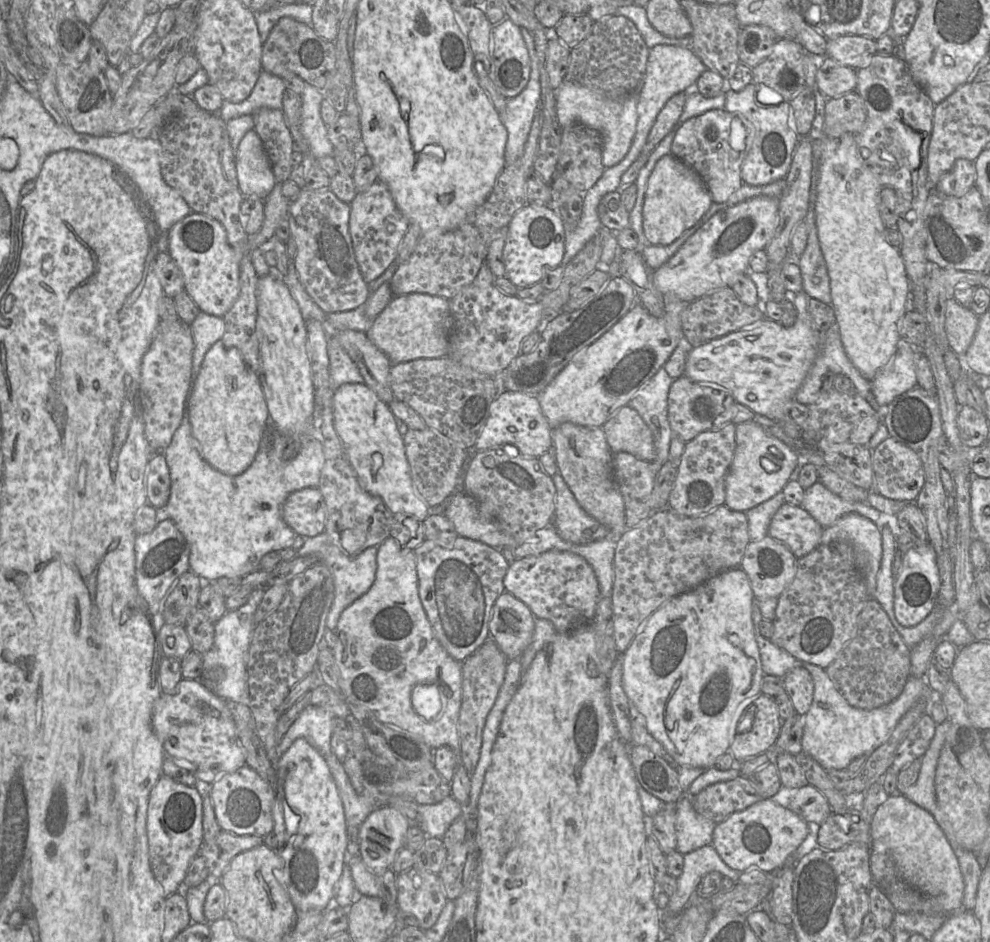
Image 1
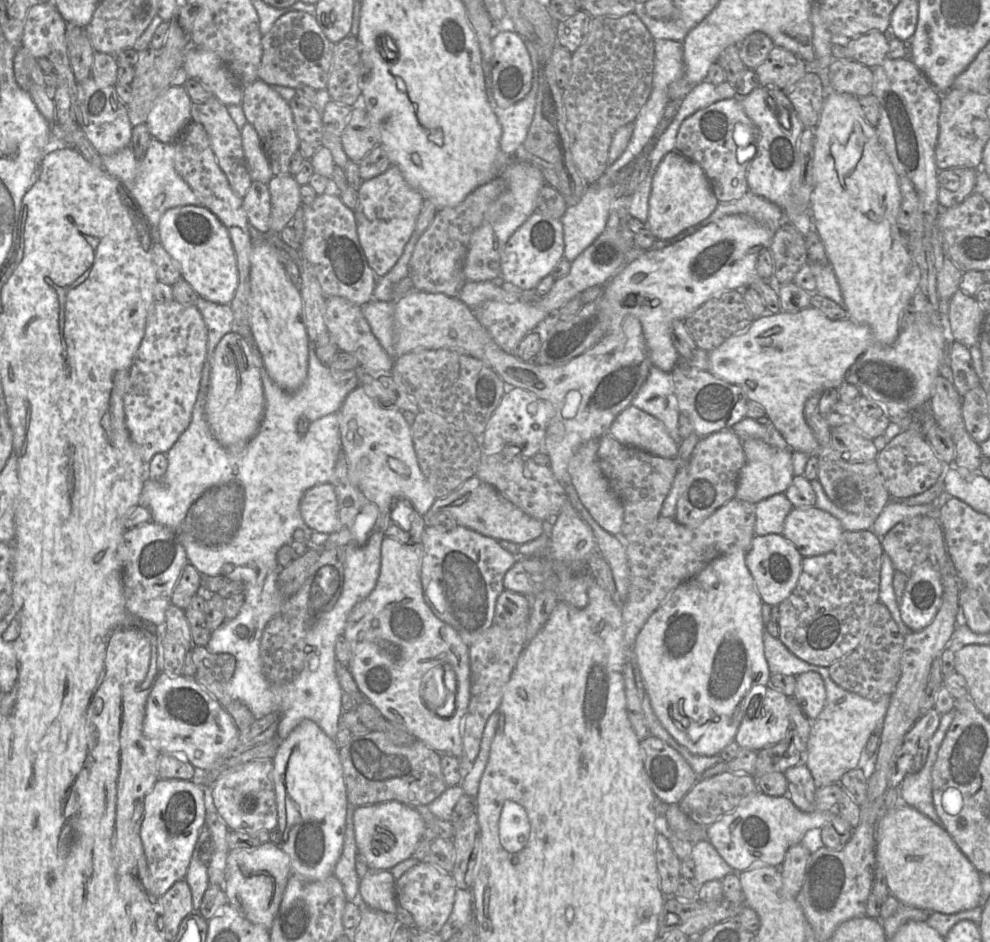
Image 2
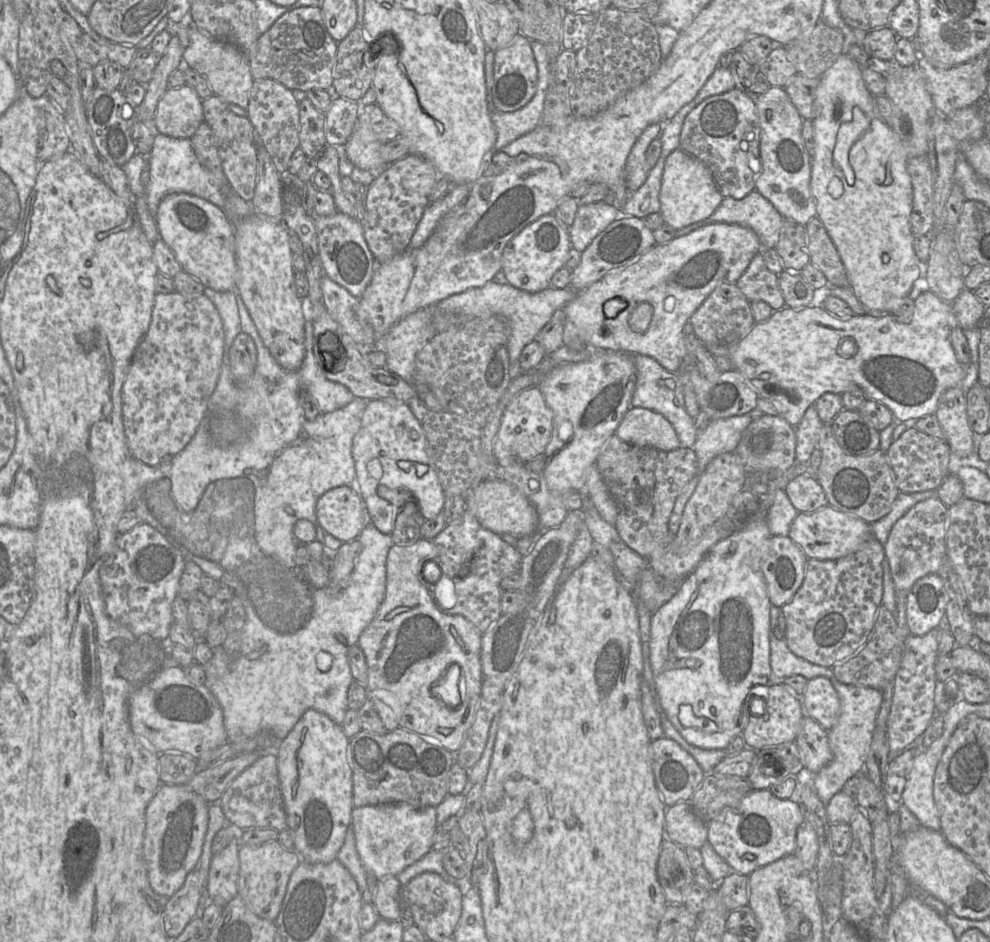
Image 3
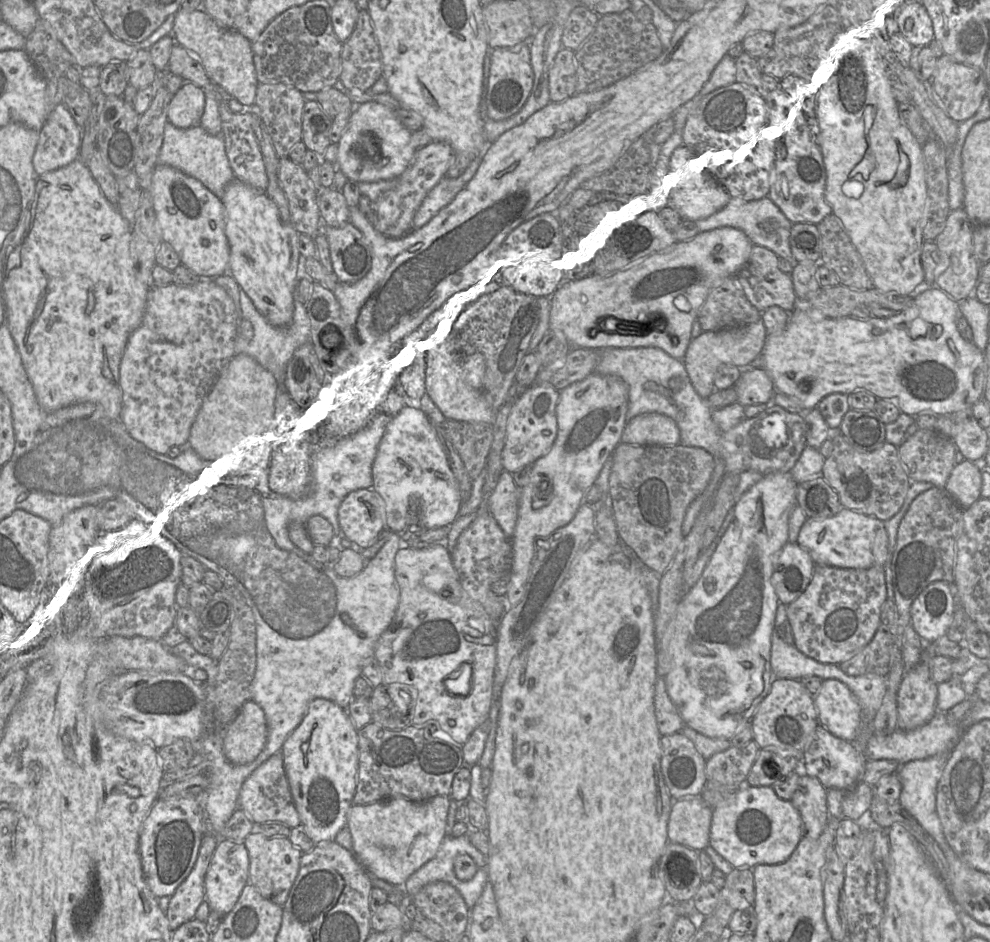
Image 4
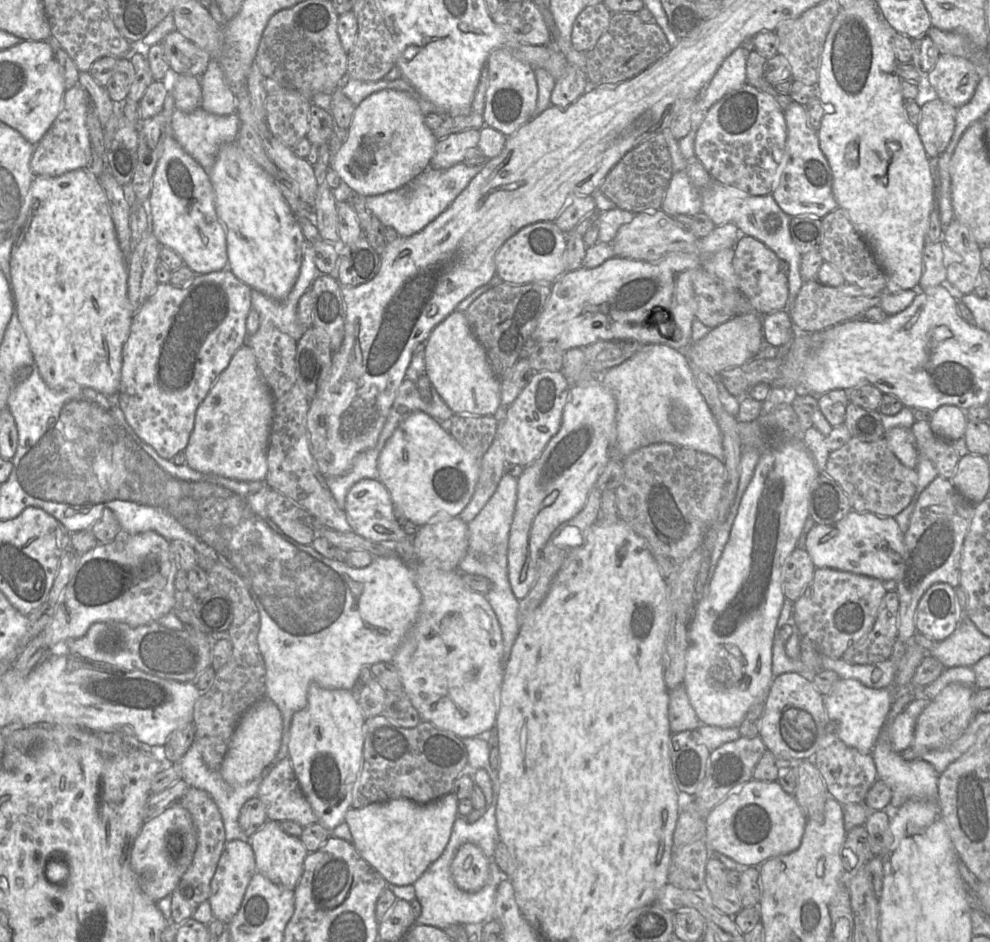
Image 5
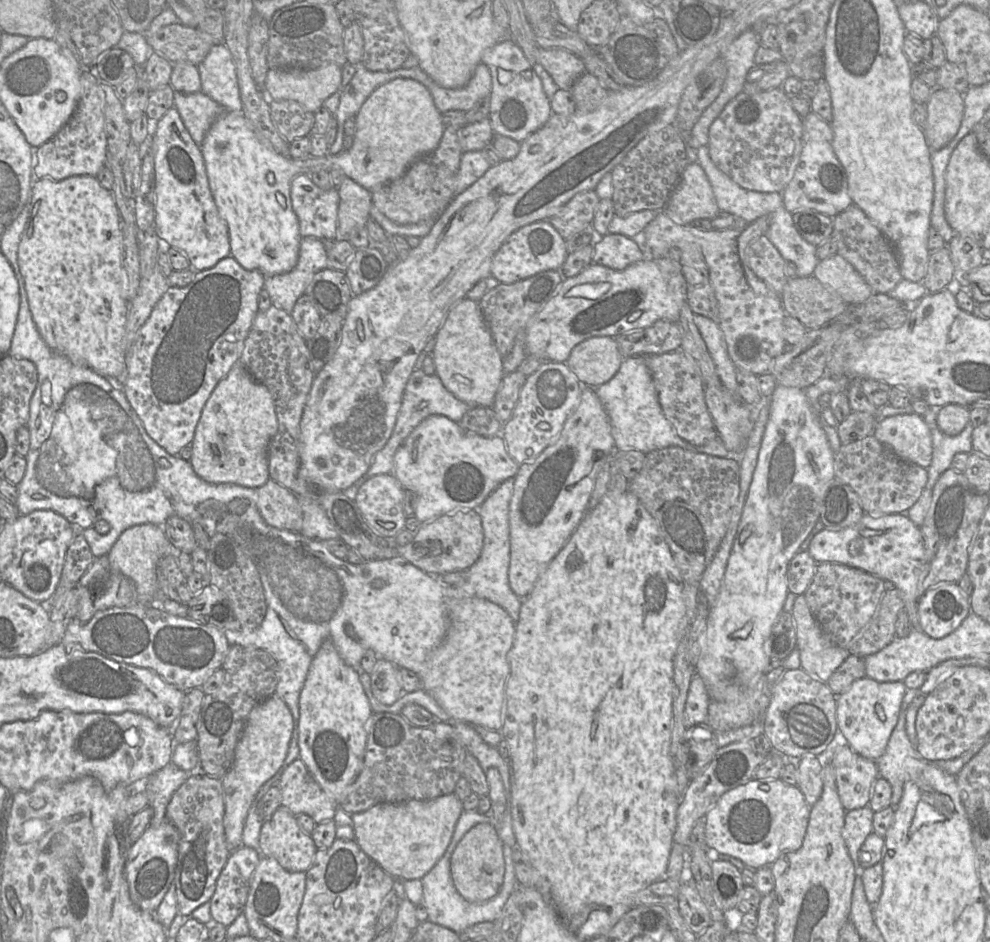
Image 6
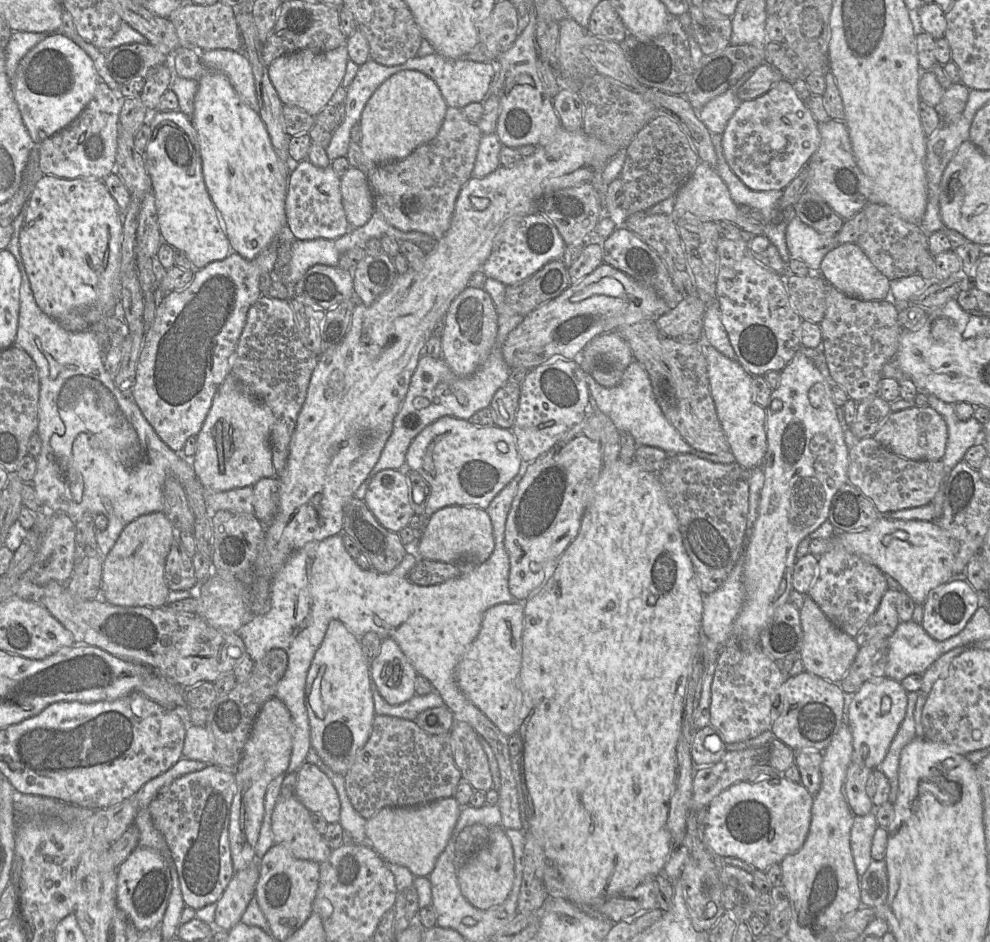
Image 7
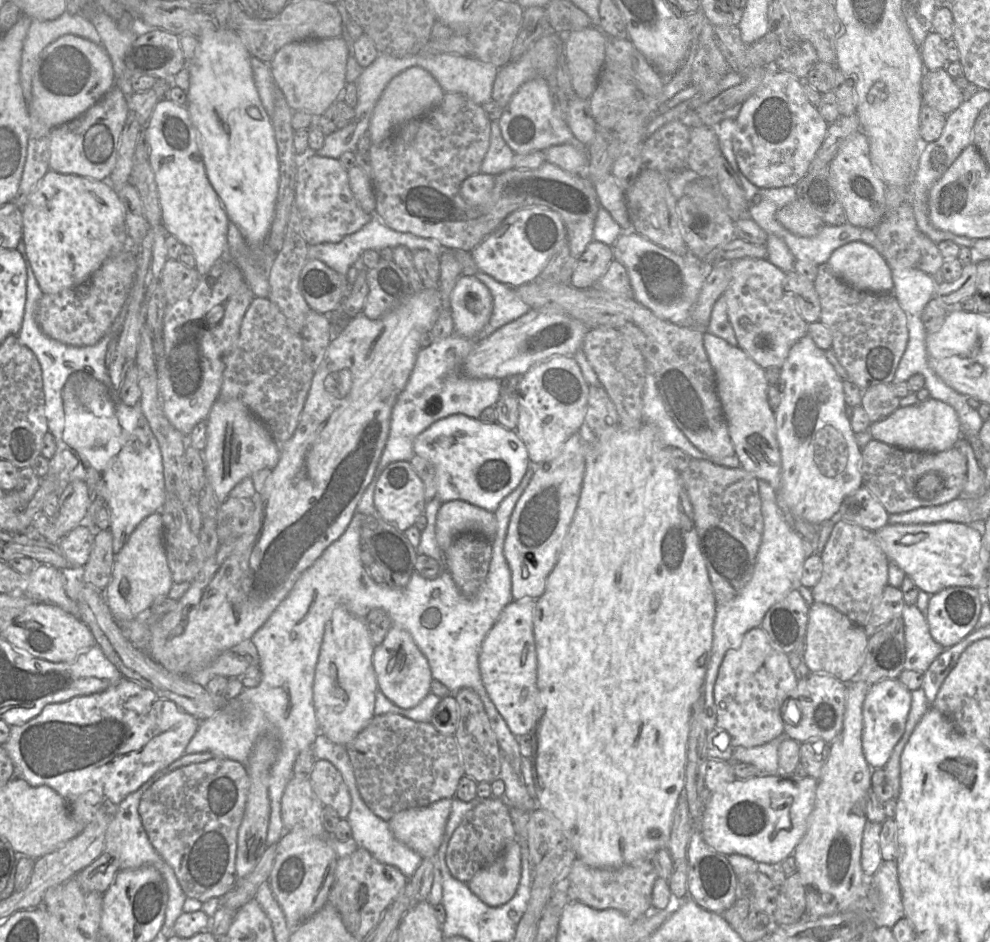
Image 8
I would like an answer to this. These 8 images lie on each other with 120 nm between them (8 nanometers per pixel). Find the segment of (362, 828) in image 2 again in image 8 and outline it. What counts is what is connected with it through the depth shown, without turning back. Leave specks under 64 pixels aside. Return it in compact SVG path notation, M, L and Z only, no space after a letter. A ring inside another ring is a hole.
M452 798L428 806L405 809L388 820L394 836L422 858L437 855L451 812Z

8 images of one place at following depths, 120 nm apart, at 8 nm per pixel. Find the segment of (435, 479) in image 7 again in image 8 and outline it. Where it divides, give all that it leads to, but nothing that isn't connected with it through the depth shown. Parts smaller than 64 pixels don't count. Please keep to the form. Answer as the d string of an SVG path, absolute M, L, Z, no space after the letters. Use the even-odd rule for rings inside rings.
M454 414L433 423L420 433L413 443L414 454L430 461L436 469L436 497L442 502L463 500L494 513L501 501L520 483L529 463L524 442L515 430L497 422L484 423L464 414Z

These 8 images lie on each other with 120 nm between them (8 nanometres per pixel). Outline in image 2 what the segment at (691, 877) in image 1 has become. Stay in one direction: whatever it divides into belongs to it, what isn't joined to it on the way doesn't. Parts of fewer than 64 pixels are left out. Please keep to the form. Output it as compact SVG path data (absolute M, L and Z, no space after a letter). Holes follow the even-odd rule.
M707 839L693 843L691 858L695 863L695 874L689 880L697 890L707 881L722 880L727 874L736 872Z

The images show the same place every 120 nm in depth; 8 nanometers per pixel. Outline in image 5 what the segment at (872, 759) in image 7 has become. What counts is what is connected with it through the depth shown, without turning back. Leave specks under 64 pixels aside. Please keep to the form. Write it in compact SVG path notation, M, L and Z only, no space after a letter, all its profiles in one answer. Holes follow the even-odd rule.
M840 679L831 692L824 696L830 721L828 730L834 731L847 746L862 753L871 753L887 723L895 699L893 688L870 688L856 679Z

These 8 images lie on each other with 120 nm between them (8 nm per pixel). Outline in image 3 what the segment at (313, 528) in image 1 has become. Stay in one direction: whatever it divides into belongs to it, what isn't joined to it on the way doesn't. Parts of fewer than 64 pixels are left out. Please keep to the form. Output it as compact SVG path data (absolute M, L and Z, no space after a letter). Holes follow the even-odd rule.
M346 485L335 487L318 499L316 517L325 533L342 543L356 540L371 522L356 487Z

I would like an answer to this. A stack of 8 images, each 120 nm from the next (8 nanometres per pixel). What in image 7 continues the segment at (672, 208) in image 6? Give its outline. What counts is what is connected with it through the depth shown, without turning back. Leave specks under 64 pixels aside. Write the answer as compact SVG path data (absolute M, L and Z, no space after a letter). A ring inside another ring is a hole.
M699 161L690 177L683 183L675 194L675 205L672 216L690 213L704 221L727 221L739 226L747 235L764 235L765 224L754 221L738 210L738 205L732 200L729 190L716 172L703 161Z

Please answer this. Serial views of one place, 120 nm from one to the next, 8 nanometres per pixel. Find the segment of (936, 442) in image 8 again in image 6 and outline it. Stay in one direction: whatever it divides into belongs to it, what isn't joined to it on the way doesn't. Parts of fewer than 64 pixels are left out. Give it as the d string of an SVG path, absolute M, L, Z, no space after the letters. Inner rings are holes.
M916 413L879 418L873 435L899 458L927 468L932 460L932 435Z

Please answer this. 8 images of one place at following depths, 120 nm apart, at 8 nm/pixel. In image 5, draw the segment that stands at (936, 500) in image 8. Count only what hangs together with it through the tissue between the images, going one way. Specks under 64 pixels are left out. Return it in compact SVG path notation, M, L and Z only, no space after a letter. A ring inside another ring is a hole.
M852 437L841 448L830 453L824 473L841 486L852 510L892 517L910 503L918 482L916 469L903 465L884 438L863 442Z

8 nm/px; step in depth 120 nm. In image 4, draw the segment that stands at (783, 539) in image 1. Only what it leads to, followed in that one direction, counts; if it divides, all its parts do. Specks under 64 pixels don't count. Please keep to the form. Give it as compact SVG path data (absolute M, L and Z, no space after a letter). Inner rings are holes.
M842 508L833 516L807 518L801 526L797 541L811 556L815 565L828 565L842 568L868 568L890 563L888 535L884 521L861 512Z

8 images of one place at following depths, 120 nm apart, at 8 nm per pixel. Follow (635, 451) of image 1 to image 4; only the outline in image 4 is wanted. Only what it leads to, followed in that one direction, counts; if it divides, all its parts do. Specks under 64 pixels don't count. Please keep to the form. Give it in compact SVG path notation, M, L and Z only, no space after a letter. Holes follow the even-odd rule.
M644 413L626 422L621 442L632 445L675 446L680 443L676 422L659 413Z

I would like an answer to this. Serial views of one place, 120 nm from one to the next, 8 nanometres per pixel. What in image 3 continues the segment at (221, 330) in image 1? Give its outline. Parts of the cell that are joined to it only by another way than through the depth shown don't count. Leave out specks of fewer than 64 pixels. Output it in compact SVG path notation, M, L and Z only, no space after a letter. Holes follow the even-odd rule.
M205 287L203 293L216 307L224 328L224 350L230 351L234 337L241 331L241 323L237 306L237 292L216 291Z

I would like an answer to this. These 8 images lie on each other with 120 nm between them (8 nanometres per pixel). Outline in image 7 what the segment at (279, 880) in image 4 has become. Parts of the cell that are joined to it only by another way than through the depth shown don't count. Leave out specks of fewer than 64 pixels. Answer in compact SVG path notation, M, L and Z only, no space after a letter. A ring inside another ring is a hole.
M293 795L279 798L271 817L275 844L282 844L297 859L322 863L332 849L314 827L309 811Z

